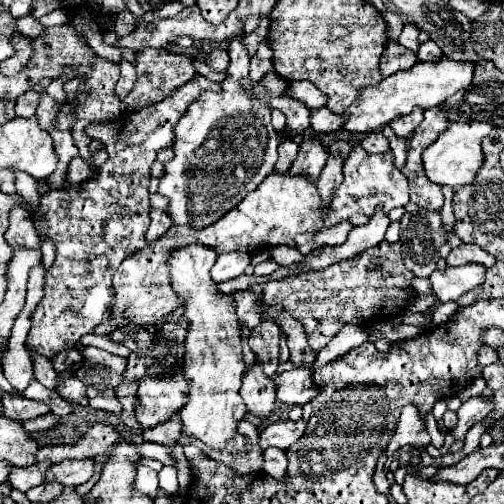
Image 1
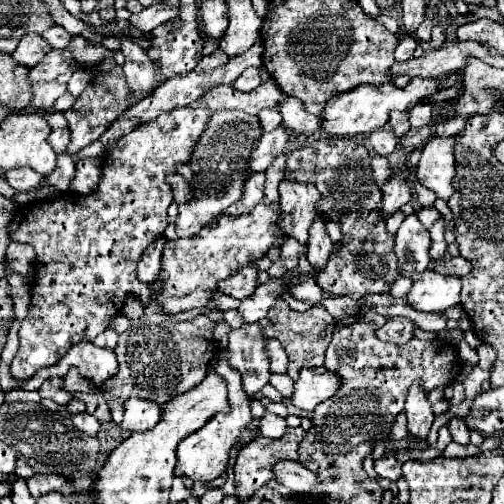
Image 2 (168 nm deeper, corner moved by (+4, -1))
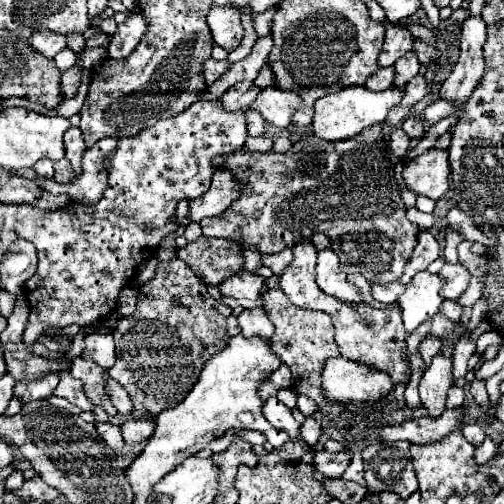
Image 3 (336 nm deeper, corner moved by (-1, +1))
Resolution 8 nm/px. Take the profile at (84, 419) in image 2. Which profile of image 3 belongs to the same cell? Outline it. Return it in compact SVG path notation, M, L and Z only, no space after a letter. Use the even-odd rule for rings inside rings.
M97 421L97 431L101 435L101 439L111 447L111 449L121 449L125 443L123 443L123 437L121 437L121 429L113 423L101 423Z

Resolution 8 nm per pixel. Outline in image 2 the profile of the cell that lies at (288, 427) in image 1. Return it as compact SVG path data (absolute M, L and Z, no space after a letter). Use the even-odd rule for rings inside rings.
M296 427L296 429L286 429L284 437L280 439L258 437L258 439L251 442L250 445L244 445L244 447L238 451L238 459L236 459L236 465L234 465L236 499L238 499L238 501L246 501L246 499L250 499L260 487L264 487L268 481L272 481L272 479L274 479L274 473L272 473L274 463L278 463L278 461L282 461L282 459L298 461L298 445L302 443L304 437L306 437L306 431L304 431L302 427Z

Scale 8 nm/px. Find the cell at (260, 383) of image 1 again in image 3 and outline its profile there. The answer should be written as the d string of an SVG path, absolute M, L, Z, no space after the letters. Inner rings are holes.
M263 307L257 309L245 309L239 317L239 327L243 337L263 337L269 339L273 335L273 325L267 319L267 313Z

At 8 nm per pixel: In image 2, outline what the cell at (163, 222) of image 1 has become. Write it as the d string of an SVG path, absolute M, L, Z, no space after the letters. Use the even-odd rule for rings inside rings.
M156 239L150 249L146 249L138 261L138 269L136 269L136 275L140 281L144 283L154 283L158 279L158 273L160 273L160 255L162 255L162 249L164 249L164 243L166 239Z

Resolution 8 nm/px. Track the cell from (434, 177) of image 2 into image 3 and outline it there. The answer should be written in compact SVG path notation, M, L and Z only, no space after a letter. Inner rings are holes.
M433 147L405 165L403 179L411 191L437 201L449 189L449 173L449 151Z

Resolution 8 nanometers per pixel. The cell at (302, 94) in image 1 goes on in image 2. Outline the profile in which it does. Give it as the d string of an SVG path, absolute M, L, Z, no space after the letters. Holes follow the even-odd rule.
M268 83L258 89L244 93L234 89L232 85L218 85L204 93L190 107L180 107L170 113L160 115L156 121L144 123L136 127L132 133L124 135L116 141L116 145L102 159L102 177L94 195L82 199L70 199L66 209L66 195L54 201L36 201L16 209L10 225L8 237L10 241L28 243L36 251L34 265L34 283L30 291L30 309L26 319L20 325L20 349L12 361L10 375L20 381L18 389L22 389L22 381L32 379L40 369L56 365L66 351L72 347L72 335L84 333L88 341L94 341L106 327L108 321L120 313L125 304L126 295L134 293L146 305L150 301L150 285L140 283L136 279L136 263L144 249L164 235L168 227L166 209L172 203L172 185L166 181L166 175L176 173L178 163L188 163L198 139L202 135L202 127L206 127L206 119L210 119L210 111L216 109L242 109L248 115L258 115L266 107L274 107L286 95L278 85Z

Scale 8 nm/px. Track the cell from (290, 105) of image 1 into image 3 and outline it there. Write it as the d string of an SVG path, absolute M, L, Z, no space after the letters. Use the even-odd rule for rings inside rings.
M215 169L211 177L211 187L203 197L197 197L189 205L191 221L201 221L205 217L219 215L227 209L229 203L239 199L241 195L241 181L233 175L231 169Z

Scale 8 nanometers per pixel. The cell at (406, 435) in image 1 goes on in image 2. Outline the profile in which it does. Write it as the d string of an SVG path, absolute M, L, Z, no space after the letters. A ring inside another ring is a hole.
M412 383L410 391L406 395L404 411L408 415L408 433L418 439L426 439L436 415L432 411L426 391L422 391L422 383Z

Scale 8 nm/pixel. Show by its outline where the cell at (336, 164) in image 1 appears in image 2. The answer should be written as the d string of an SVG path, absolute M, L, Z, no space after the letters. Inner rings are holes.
M318 217L310 229L310 239L308 239L308 261L316 271L322 271L328 263L328 257L332 253L332 241L328 233L324 231L324 219Z

